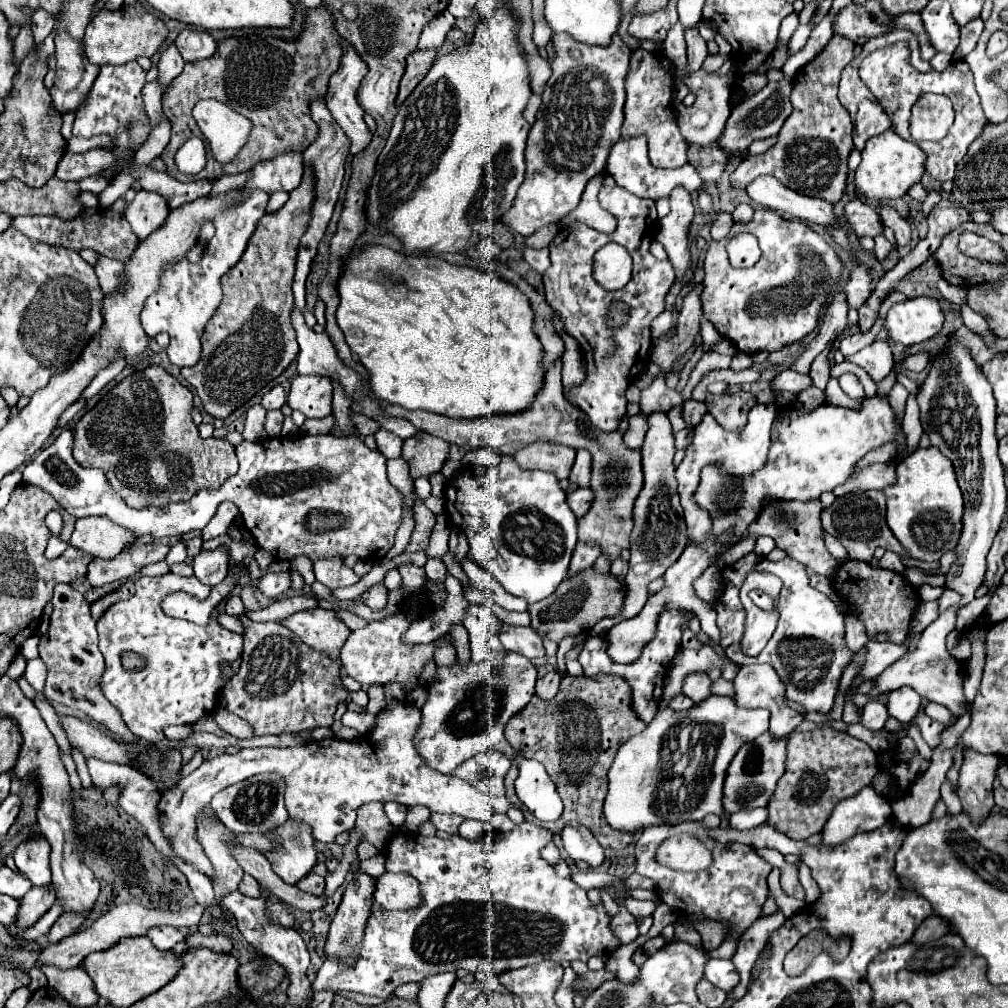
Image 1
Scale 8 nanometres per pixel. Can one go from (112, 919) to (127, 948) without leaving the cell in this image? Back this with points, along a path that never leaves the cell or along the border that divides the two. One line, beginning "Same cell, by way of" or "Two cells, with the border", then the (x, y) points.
Two cells, with the border (81, 966), (82, 961), (90, 953), (109, 949), (117, 945), (120, 939), (146, 936)

